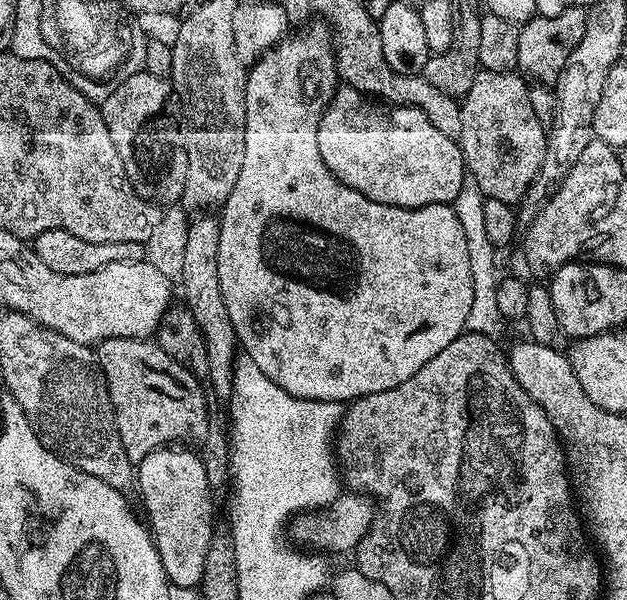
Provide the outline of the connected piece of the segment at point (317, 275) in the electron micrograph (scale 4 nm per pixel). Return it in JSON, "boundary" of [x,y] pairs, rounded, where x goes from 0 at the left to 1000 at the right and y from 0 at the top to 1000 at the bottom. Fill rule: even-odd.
{"boundary":[[[515,37],[494,40],[499,42],[493,53],[463,58],[448,67],[396,115],[391,130],[388,278],[381,282],[381,298],[349,353],[349,483],[356,483],[356,503],[362,510],[372,547],[383,557],[381,573],[389,592],[400,595],[407,610],[413,610],[413,617],[419,617],[432,637],[451,643],[458,657],[477,663],[561,670],[604,650],[624,650],[636,643],[636,637],[649,637],[649,630],[687,603],[700,583],[719,577],[719,570],[726,570],[726,563],[743,552],[742,538],[748,533],[758,488],[751,470],[751,435],[745,430],[745,395],[738,392],[738,377],[732,377],[732,363],[726,363],[718,342],[689,340],[673,347],[617,343],[573,323],[573,317],[560,317],[560,310],[541,303],[528,283],[522,283],[509,257],[506,212],[518,178],[531,168],[531,155],[541,147],[537,95],[531,90],[523,42]],[[404,520],[411,527],[410,540],[416,548],[411,553],[389,553],[389,547],[404,540]]]}

